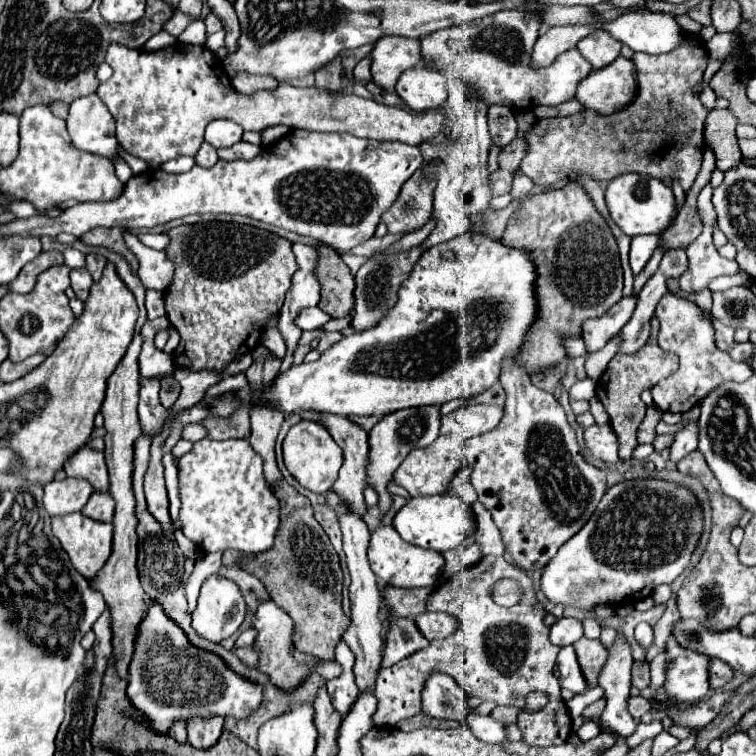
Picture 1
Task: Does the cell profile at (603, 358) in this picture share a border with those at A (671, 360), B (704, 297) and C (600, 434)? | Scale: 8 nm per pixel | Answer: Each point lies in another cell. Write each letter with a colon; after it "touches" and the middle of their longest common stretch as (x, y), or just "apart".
A: touches (605, 367)
B: apart
C: apart

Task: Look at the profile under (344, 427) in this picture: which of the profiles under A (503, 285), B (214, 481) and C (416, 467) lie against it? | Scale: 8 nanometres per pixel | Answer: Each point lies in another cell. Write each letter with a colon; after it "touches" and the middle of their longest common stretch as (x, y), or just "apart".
A: touches (333, 413)
B: apart
C: apart

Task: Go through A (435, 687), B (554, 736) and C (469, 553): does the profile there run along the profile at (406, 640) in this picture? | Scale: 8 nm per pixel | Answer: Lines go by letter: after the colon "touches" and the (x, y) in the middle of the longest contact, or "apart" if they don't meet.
A: apart
B: touches (408, 656)
C: apart

